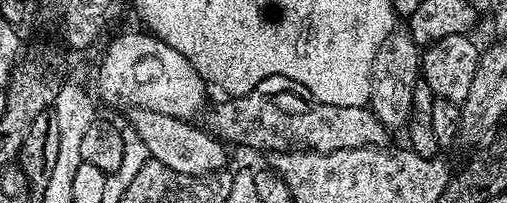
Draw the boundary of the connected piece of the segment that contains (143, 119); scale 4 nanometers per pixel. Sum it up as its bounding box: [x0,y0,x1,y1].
[130,107,229,175]

